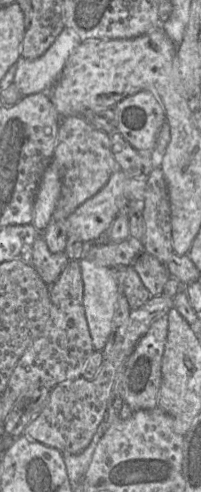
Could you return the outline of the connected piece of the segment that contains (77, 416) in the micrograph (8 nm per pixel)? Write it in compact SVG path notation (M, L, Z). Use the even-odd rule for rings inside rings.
M166 295L151 297L143 306L131 309L127 327L119 345L114 345L93 380L82 376L54 387L41 412L24 429L22 435L58 450L62 455L80 454L90 444L100 424L105 420L108 400L113 389L117 372L123 368L139 340L146 334L151 324L168 314L173 307L173 298Z

